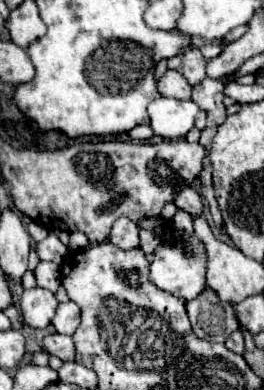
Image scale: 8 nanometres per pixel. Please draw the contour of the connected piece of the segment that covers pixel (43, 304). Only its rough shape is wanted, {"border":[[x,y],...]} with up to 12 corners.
{"border":[[36,286],[24,290],[20,308],[24,324],[46,328],[58,300]]}

